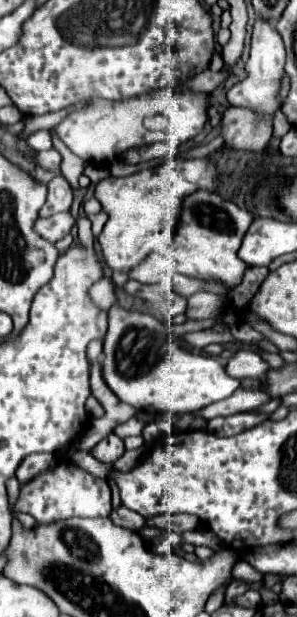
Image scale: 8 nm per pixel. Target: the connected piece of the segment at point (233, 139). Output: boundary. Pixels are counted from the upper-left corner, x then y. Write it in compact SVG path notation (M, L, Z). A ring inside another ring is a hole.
M230 106L222 118L220 136L232 148L262 152L272 138L272 116Z

